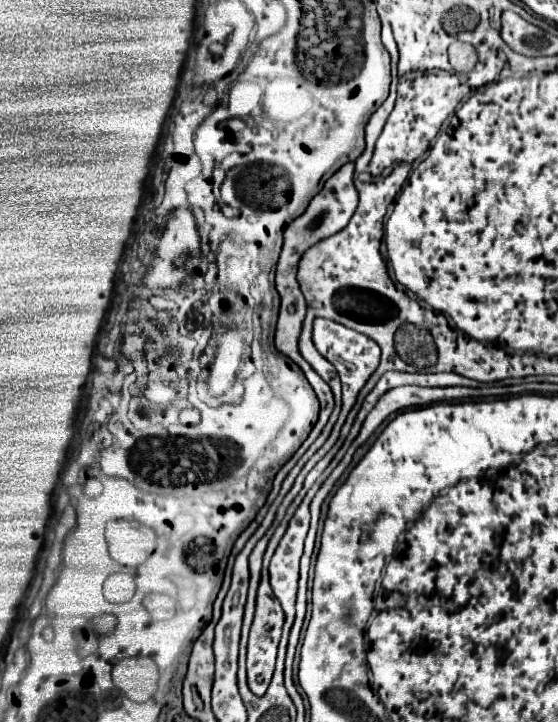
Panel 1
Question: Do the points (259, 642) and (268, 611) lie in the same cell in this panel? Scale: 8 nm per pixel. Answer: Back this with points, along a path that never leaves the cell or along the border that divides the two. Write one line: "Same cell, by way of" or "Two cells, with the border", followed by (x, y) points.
Same cell, by way of (259, 629)

